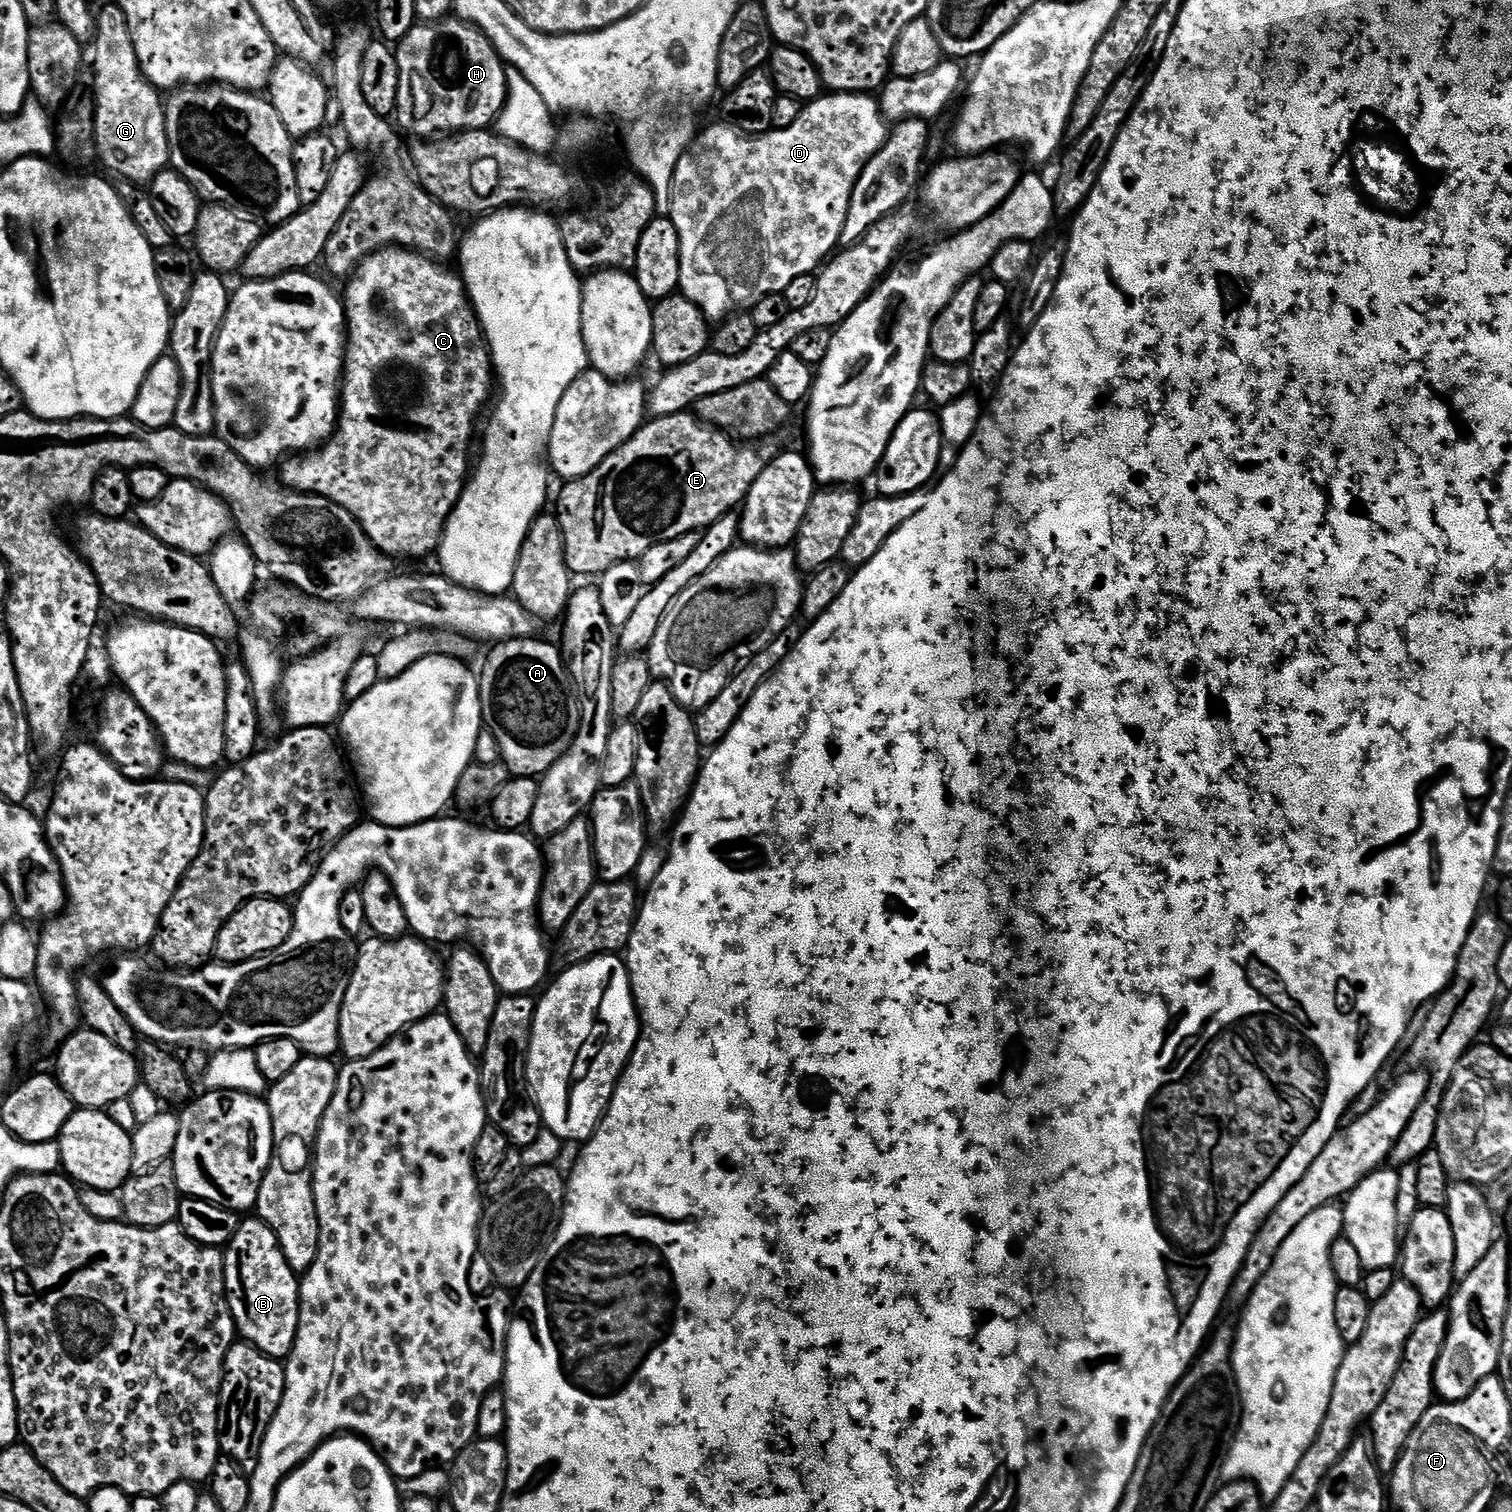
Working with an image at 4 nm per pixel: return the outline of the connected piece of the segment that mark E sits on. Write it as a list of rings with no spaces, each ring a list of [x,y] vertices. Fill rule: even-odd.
[[[688,410],[674,413],[673,416],[657,416],[641,424],[640,429],[621,448],[611,452],[594,470],[590,470],[590,474],[579,476],[577,480],[569,480],[563,485],[564,489],[560,492],[560,505],[554,509],[554,512],[560,521],[560,530],[564,535],[564,560],[568,563],[569,573],[576,578],[579,576],[599,577],[615,564],[631,562],[630,560],[639,561],[640,556],[646,554],[646,550],[657,547],[662,538],[673,540],[682,534],[705,530],[723,518],[720,512],[726,515],[739,509],[759,477],[756,472],[748,472],[748,446],[742,452],[736,452],[739,445],[727,431],[713,428],[711,424],[704,423]],[[576,481],[582,484],[578,490],[576,490]]]

